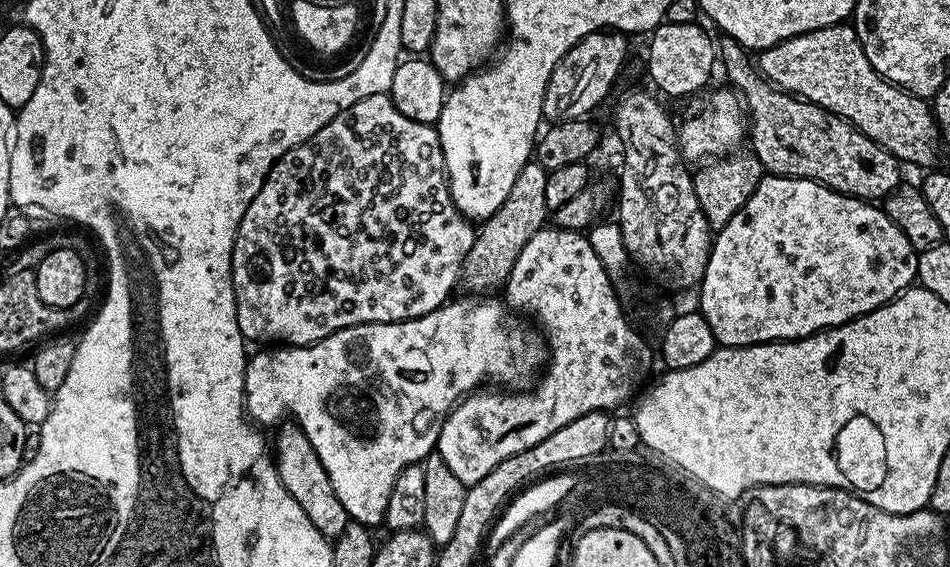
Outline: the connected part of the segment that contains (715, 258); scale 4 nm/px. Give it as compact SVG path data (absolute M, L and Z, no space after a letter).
M766 174L758 182L758 190L750 194L746 206L742 206L742 210L738 210L738 214L734 214L734 218L730 218L730 222L726 222L726 226L715 233L704 277L700 279L698 285L698 293L700 292L698 311L706 318L706 322L710 322L710 330L717 345L725 348L745 348L751 344L800 340L803 336L813 336L815 332L850 322L855 316L864 316L870 310L890 302L907 288L913 287L916 280L917 255L914 246L906 242L906 234L902 234L902 230L898 230L898 226L890 222L883 207L867 200L859 200L857 196L844 196L840 192L835 192L833 188L827 188L813 180Z

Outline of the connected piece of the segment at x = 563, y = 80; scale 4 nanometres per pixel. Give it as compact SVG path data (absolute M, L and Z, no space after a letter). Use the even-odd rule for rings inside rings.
M615 30L591 32L582 42L578 42L564 55L562 62L550 74L544 99L544 120L559 122L579 120L587 117L608 96L608 91L616 84L624 59L628 56L629 37Z

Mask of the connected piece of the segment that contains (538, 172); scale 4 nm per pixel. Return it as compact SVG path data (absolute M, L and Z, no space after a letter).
M529 162L518 170L518 178L514 178L514 186L510 186L510 194L506 194L506 202L494 210L489 220L483 221L476 228L474 246L470 246L470 254L466 254L464 265L460 271L460 280L472 294L492 294L503 289L508 282L510 270L514 270L514 262L518 262L518 254L539 228L545 227L550 210L546 206L546 178L549 172L540 164Z

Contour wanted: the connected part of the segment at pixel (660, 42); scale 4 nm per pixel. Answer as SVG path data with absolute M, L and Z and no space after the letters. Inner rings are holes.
M699 23L694 24L660 24L652 29L648 44L648 76L668 96L688 96L696 92L712 76L712 67L718 64L718 48L706 33L700 29Z

